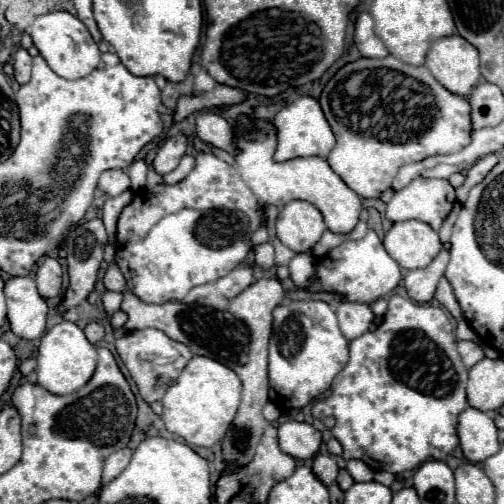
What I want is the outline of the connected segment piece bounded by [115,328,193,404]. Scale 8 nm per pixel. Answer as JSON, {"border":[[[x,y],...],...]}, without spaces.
{"border":[[[157,328],[127,332],[123,338],[119,338],[115,342],[115,346],[117,346],[117,352],[119,352],[121,360],[125,362],[131,378],[137,382],[139,392],[147,404],[161,400],[165,396],[167,388],[171,386],[171,382],[175,380],[175,376],[179,374],[179,370],[193,358],[193,352],[185,344],[171,340],[165,332],[161,332]]]}

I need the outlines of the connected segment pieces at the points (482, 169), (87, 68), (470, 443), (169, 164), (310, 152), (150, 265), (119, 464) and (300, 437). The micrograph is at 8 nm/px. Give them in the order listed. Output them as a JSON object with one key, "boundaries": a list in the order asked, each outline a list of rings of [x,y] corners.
{"boundaries":[[[[489,154],[489,156],[485,156],[485,158],[481,158],[481,160],[467,172],[465,184],[463,184],[461,188],[457,188],[457,200],[459,200],[459,202],[465,202],[465,200],[467,200],[467,192],[469,192],[475,184],[479,184],[479,182],[491,172],[491,168],[493,168],[499,160],[501,160],[501,158],[499,158],[497,154]]],[[[49,12],[35,18],[35,22],[31,24],[31,36],[33,36],[33,44],[39,48],[39,54],[45,58],[49,68],[61,78],[67,80],[83,78],[89,72],[93,72],[93,68],[97,68],[101,60],[101,52],[95,40],[91,38],[87,26],[69,12]]],[[[467,408],[461,412],[457,434],[461,450],[471,462],[483,462],[499,448],[497,426],[493,424],[493,418],[477,408]]],[[[175,134],[175,136],[167,138],[167,140],[161,144],[157,156],[153,158],[153,168],[155,168],[155,172],[161,174],[161,176],[165,176],[165,174],[169,174],[173,168],[177,168],[181,156],[185,154],[185,148],[187,148],[187,138],[185,138],[183,134]]],[[[301,96],[293,104],[285,106],[273,118],[273,124],[277,126],[277,140],[279,140],[277,152],[275,152],[275,160],[277,162],[285,162],[285,160],[299,158],[299,156],[321,156],[321,158],[327,158],[327,154],[335,146],[335,136],[331,132],[331,126],[325,120],[325,114],[323,114],[319,102],[315,98],[311,98],[311,96]]],[[[199,152],[189,176],[173,186],[159,184],[135,192],[133,202],[123,208],[117,224],[115,264],[127,280],[127,288],[147,304],[165,304],[181,300],[191,288],[215,282],[237,268],[251,252],[251,232],[267,224],[259,200],[237,176],[237,170],[211,152]]],[[[123,448],[123,450],[117,450],[115,454],[111,454],[107,460],[105,460],[105,464],[103,464],[103,484],[107,484],[107,482],[111,482],[115,476],[119,476],[123,470],[125,470],[125,466],[129,464],[129,460],[131,460],[131,450],[129,448]]],[[[291,420],[279,426],[279,446],[293,458],[309,460],[321,446],[321,432],[307,422]]]]}

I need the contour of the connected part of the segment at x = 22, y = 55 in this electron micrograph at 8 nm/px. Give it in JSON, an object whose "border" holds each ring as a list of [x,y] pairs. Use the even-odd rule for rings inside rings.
{"border":[[[17,48],[13,54],[13,68],[15,68],[15,80],[19,84],[29,82],[31,76],[31,56],[25,48]]]}

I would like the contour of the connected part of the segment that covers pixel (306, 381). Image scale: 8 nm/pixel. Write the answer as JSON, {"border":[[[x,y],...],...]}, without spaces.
{"border":[[[293,300],[273,310],[273,332],[269,342],[269,398],[279,408],[305,408],[331,388],[333,378],[349,360],[349,340],[337,326],[335,310],[321,300]]]}

